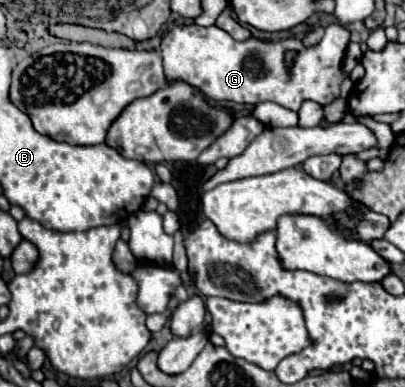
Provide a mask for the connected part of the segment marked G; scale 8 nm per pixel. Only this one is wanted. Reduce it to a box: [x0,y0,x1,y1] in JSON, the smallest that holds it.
[159,22,349,112]

